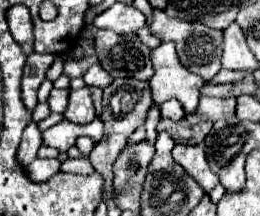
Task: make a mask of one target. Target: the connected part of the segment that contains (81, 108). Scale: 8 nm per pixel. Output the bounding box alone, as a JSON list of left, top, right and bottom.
[64,87,96,125]

